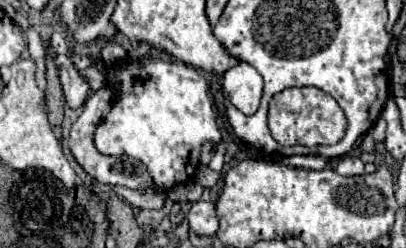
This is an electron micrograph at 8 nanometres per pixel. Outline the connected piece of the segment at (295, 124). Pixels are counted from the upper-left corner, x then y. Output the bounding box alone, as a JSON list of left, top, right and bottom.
[268,87,346,145]

